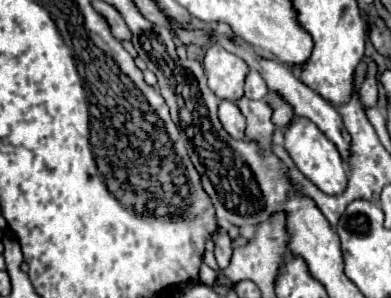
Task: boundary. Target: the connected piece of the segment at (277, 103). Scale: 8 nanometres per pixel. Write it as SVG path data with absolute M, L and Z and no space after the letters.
M270 94L270 106L274 108L274 116L272 116L274 124L278 128L284 128L292 120L292 116L294 116L292 114L292 108L278 94Z

